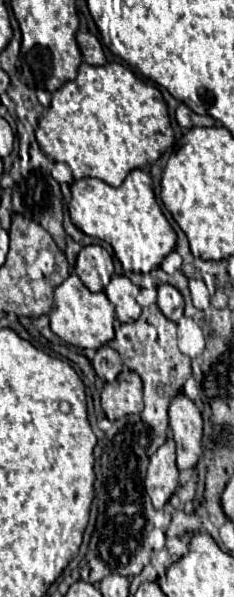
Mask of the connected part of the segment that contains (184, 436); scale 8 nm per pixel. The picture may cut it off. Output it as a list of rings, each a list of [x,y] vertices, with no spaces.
[[[177,393],[175,399],[171,401],[169,425],[177,443],[179,469],[183,471],[187,467],[195,467],[195,463],[203,453],[203,447],[201,447],[203,421],[201,421],[201,411],[185,393]]]

